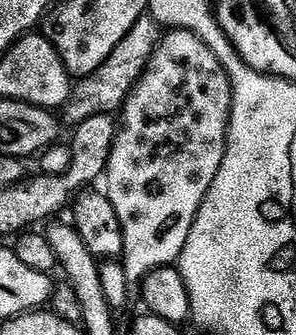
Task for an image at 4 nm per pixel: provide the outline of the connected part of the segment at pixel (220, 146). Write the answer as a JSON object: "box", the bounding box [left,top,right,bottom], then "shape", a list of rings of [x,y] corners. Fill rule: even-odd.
{"box":[104,29,232,285],"shape":[[[170,29],[165,34],[159,38],[153,55],[146,62],[145,71],[130,91],[129,97],[126,98],[124,110],[121,112],[122,119],[120,115],[120,126],[114,137],[114,148],[104,176],[104,184],[106,183],[104,194],[112,201],[112,209],[116,209],[116,217],[120,221],[120,229],[124,237],[124,249],[120,262],[126,271],[126,279],[132,285],[141,284],[142,280],[147,275],[151,275],[157,267],[177,264],[180,253],[188,241],[188,233],[196,221],[196,213],[222,164],[222,158],[226,152],[226,129],[230,124],[230,100],[232,98],[230,79],[226,76],[226,70],[222,68],[216,55],[212,53],[212,49],[208,49],[208,45],[204,45],[204,41],[200,41],[200,37],[196,37],[190,31]]]}

